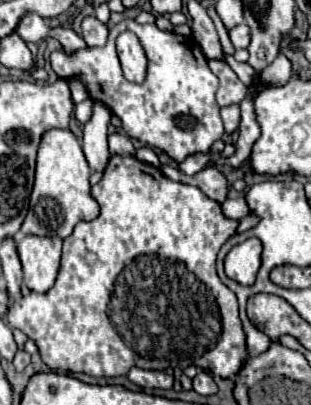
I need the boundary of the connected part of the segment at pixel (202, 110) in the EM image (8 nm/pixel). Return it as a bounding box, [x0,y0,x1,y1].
[52,20,224,162]

